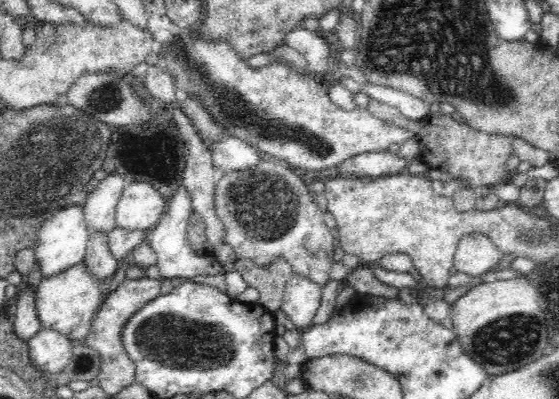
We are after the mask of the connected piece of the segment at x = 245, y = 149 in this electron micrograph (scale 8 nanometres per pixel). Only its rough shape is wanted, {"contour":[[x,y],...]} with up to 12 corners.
{"contour":[[230,133],[214,143],[212,164],[224,173],[265,161]]}

